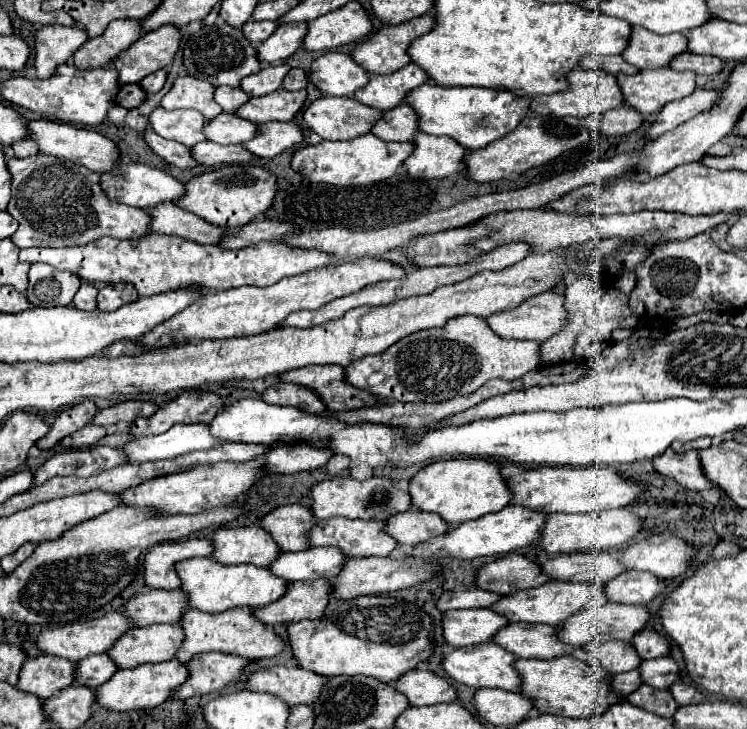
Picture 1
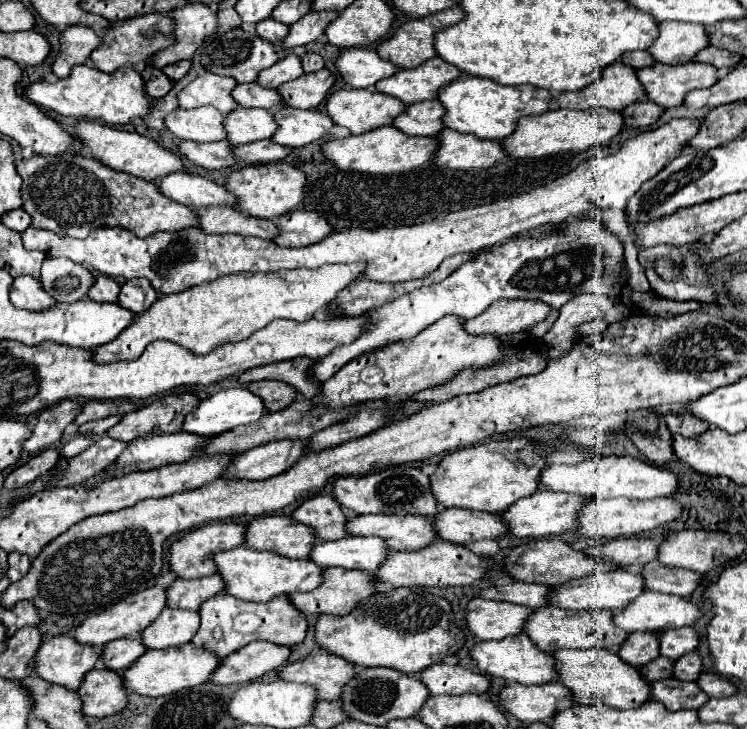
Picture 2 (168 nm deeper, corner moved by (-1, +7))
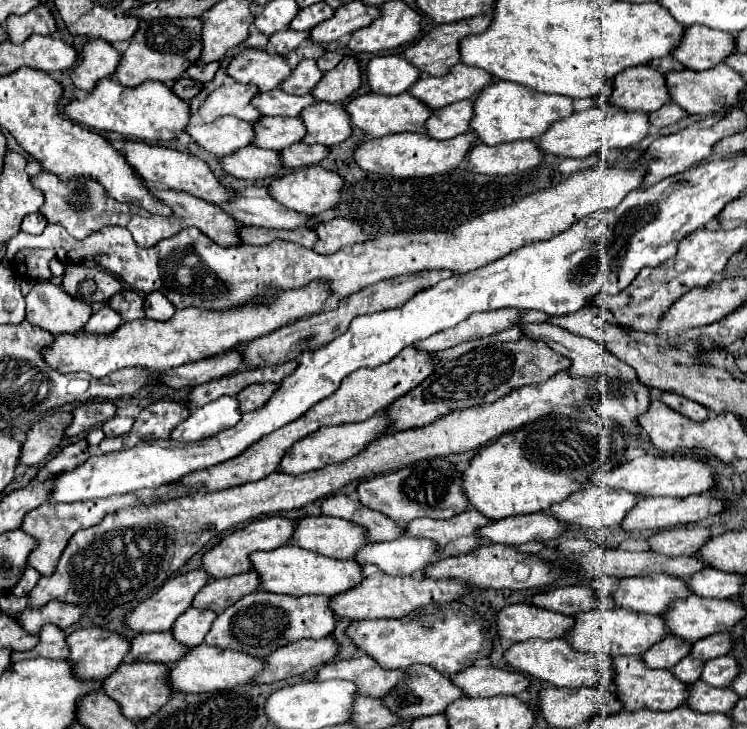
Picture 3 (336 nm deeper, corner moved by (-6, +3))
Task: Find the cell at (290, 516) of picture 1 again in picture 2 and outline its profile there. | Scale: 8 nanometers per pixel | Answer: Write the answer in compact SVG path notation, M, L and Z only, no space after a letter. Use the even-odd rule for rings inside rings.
M313 496L311 500L305 500L291 516L297 522L311 526L323 540L339 540L349 536L345 528L349 516L333 496Z

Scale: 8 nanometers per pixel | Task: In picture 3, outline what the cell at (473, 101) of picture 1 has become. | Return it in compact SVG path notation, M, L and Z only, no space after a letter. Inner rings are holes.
M496 80L488 84L484 90L480 90L474 98L474 116L470 120L470 130L476 132L478 138L488 146L526 138L538 140L552 122L566 118L568 114L572 114L572 100L568 96L544 94L522 84Z

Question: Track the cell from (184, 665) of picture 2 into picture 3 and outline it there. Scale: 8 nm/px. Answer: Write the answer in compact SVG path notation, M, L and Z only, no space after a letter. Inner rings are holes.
M198 644L190 648L174 666L168 670L168 686L178 692L214 692L214 690L230 690L232 686L244 686L252 682L252 678L260 672L262 660L252 658L238 650L224 650L208 644Z

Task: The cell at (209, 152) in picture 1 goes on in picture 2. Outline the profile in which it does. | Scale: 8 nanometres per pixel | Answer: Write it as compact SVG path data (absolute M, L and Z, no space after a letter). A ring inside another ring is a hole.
M259 140L235 146L235 158L239 160L239 164L273 164L277 160L285 160L291 150L293 148L285 148L269 140Z

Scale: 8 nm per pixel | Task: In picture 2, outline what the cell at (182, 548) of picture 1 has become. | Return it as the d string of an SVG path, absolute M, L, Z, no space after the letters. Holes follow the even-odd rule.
M217 522L217 524L207 524L203 528L187 532L181 540L173 542L171 546L171 570L181 578L203 578L203 576L215 574L217 566L213 556L217 552L241 546L245 542L245 530L247 530L247 524Z

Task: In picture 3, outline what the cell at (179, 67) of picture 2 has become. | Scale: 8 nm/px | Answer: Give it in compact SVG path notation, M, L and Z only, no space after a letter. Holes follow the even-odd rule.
M190 64L186 70L186 76L196 82L208 82L212 80L214 72L216 72L216 64L196 64L196 66Z

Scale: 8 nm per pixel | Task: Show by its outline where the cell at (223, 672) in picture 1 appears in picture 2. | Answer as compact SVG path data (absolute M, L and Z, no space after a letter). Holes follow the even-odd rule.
M251 642L221 660L219 670L211 680L219 684L245 684L281 668L291 654L289 646L275 646L273 642Z

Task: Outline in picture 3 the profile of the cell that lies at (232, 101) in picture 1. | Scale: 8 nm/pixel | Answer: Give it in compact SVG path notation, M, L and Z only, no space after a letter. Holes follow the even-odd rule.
M278 88L272 92L260 92L252 98L252 106L266 116L300 116L300 112L310 104L314 104L310 94L292 96Z

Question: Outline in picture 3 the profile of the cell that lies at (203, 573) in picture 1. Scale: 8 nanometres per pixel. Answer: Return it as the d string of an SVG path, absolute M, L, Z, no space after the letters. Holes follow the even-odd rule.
M284 544L270 552L254 552L250 554L252 570L258 574L260 590L288 596L304 596L304 594L324 594L334 596L344 590L350 590L360 582L360 566L352 560L336 560L316 552L308 552L296 548L292 544Z

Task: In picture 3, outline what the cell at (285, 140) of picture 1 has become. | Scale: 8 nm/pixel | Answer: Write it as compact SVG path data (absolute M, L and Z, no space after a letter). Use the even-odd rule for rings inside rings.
M316 102L302 110L300 120L306 126L306 136L302 138L304 144L332 146L346 140L352 132L350 118L342 104Z

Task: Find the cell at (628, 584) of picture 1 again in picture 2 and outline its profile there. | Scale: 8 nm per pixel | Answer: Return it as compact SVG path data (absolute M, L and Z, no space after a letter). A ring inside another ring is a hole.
M649 562L643 570L643 578L645 578L647 588L651 588L655 592L691 596L695 592L695 588L701 584L703 574L699 574L695 570L663 566L661 562Z

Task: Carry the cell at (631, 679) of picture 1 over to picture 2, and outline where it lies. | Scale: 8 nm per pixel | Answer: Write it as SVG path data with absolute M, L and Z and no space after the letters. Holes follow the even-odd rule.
M659 656L659 658L655 658L653 662L649 662L647 666L643 666L643 668L641 668L641 674L643 674L649 682L665 680L665 678L671 678L671 676L673 676L673 664L675 664L675 660L665 658L665 656Z

